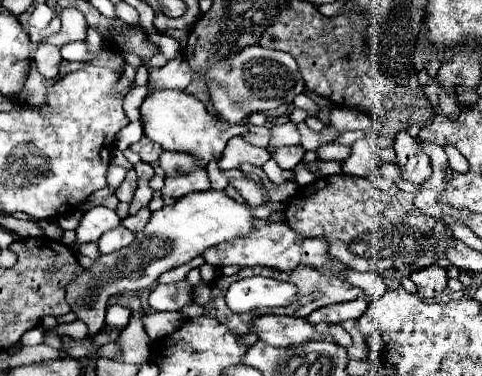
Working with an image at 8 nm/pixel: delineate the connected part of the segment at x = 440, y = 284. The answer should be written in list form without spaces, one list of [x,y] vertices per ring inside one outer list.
[[[432,264],[424,270],[418,270],[418,272],[412,272],[410,274],[410,280],[418,286],[418,294],[422,298],[436,298],[444,292],[446,288],[446,282],[448,282],[448,274],[444,268]]]

